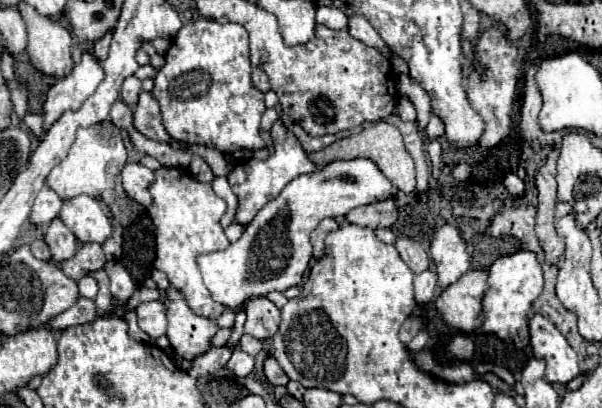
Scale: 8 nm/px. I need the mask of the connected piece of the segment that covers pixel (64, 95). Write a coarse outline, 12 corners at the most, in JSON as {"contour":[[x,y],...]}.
{"contour":[[92,52],[56,80],[44,102],[44,128],[78,110],[104,80]]}

